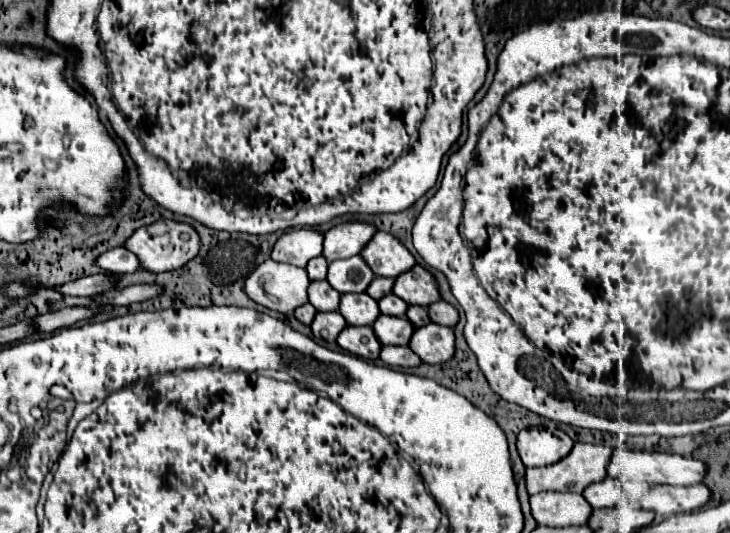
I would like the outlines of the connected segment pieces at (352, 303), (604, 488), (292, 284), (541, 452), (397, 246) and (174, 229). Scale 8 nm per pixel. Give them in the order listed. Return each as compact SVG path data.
M344 294L340 300L340 314L352 326L372 326L380 316L380 308L368 294Z
M604 478L602 482L590 484L582 496L592 508L612 508L614 506L614 478Z
M266 260L248 276L244 290L254 302L290 314L308 302L308 284L306 268Z
M526 428L518 434L518 452L524 466L548 466L564 458L572 450L572 438L562 430Z
M376 232L370 246L362 252L364 260L372 270L376 270L378 276L400 276L408 272L412 266L416 266L414 254L390 232Z
M162 220L162 222L156 222L152 226L144 226L144 228L136 230L126 240L124 246L128 250L132 250L140 258L144 270L150 270L150 272L168 272L168 270L182 268L184 264L188 264L192 258L198 256L198 252L200 252L200 234L188 222Z

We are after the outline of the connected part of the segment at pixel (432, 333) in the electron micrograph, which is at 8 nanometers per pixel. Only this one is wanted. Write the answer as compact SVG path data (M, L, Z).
M430 322L424 328L418 328L410 340L410 348L422 358L426 364L448 362L454 354L454 330L450 326L440 326Z

